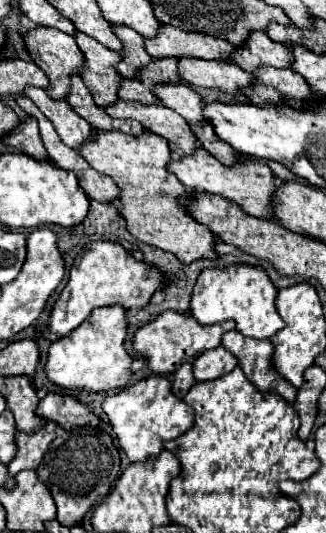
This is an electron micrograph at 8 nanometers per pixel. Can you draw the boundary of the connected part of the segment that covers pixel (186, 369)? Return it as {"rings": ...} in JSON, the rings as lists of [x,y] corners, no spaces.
{"rings":[[[181,364],[181,366],[173,372],[173,376],[171,376],[171,384],[173,384],[171,392],[173,392],[175,396],[183,398],[183,396],[189,392],[189,388],[195,384],[195,378],[193,378],[193,372],[191,372],[191,364]]]}

